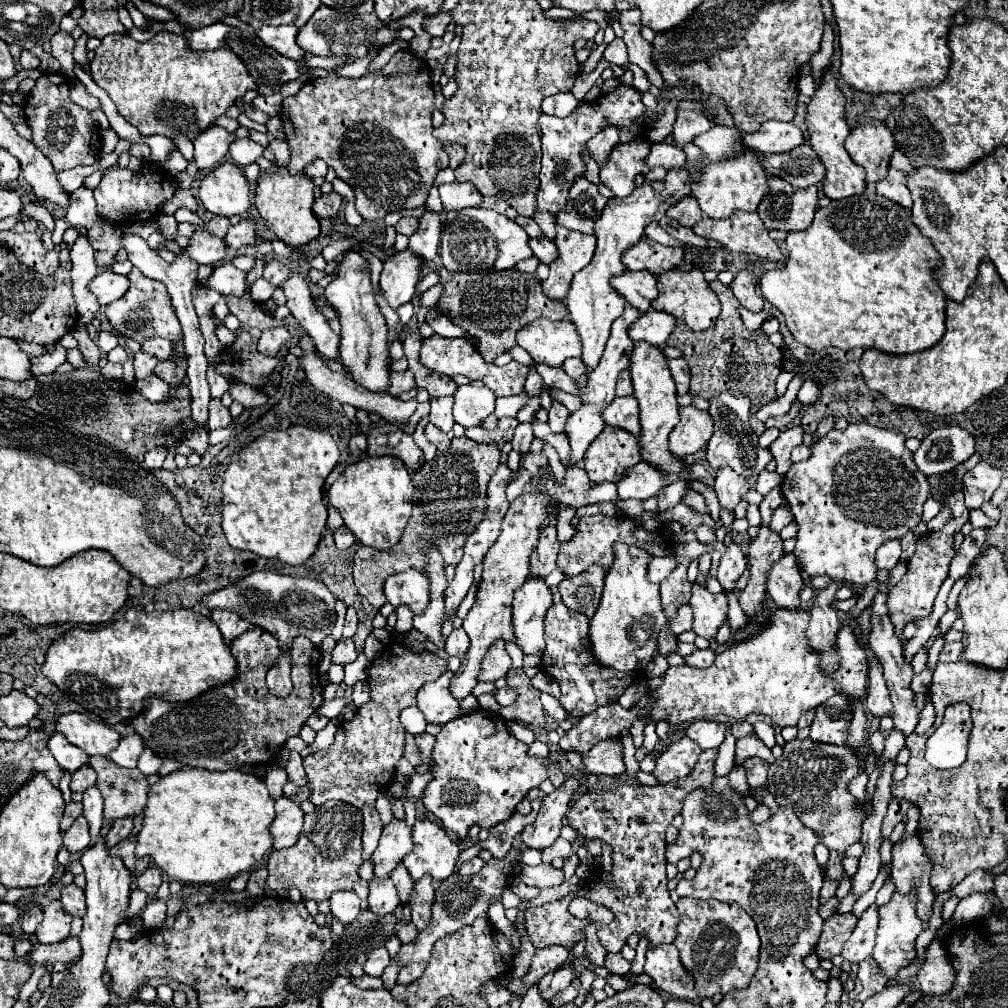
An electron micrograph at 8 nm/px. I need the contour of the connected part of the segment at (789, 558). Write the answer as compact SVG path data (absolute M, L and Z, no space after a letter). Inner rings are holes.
M782 555L770 569L768 569L768 593L780 607L800 607L802 601L798 597L802 589L802 577L796 565L794 555Z

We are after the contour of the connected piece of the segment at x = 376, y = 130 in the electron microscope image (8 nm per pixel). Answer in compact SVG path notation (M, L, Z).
M398 51L386 65L384 69L376 71L376 73L366 73L364 77L360 79L350 79L350 77L342 77L342 75L336 75L336 73L330 73L328 77L318 77L318 79L312 79L308 81L294 97L288 97L284 99L282 103L282 113L280 113L280 121L282 121L282 131L286 135L286 143L290 147L290 171L296 173L296 171L302 171L306 165L310 165L314 159L324 159L326 165L330 169L336 171L336 175L346 181L352 189L354 189L354 203L356 203L356 211L366 219L366 221L378 221L378 219L384 219L386 213L390 211L402 211L402 209L414 209L414 207L422 207L426 203L426 197L428 197L428 191L432 187L432 181L434 181L434 175L448 167L448 153L444 151L442 143L432 135L434 133L434 127L432 127L432 111L434 111L434 89L432 89L432 79L430 79L430 67L424 59L416 57L414 53L410 51Z

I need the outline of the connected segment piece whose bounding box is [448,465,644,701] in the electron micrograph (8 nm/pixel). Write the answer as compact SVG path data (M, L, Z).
M572 465L566 467L566 477L564 481L558 481L556 477L552 477L552 473L548 469L540 469L532 481L542 481L546 491L544 493L530 493L530 495L518 495L512 503L510 509L504 517L502 523L502 533L496 539L496 543L488 549L488 553L484 555L484 573L482 573L482 581L478 583L478 595L476 601L472 605L472 609L468 611L462 627L470 637L470 647L466 651L466 655L462 655L462 663L460 669L454 673L454 677L450 679L450 693L454 699L462 701L464 697L468 697L472 693L472 689L478 683L478 673L480 673L480 663L484 659L484 653L488 651L490 643L496 639L504 639L504 641L512 641L512 597L514 593L524 585L526 577L528 577L528 563L530 563L530 555L534 551L534 547L540 541L540 527L544 521L552 519L560 507L584 507L590 503L602 503L602 501L610 501L614 503L627 516L636 516L644 512L641 500L629 499L618 501L616 495L616 485L606 481L600 485L590 485L590 479L584 471L584 467L580 465Z

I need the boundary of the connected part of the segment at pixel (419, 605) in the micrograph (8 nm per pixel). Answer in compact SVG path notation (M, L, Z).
M418 569L394 573L384 583L384 595L394 607L406 603L414 613L420 613L428 605L428 579Z

